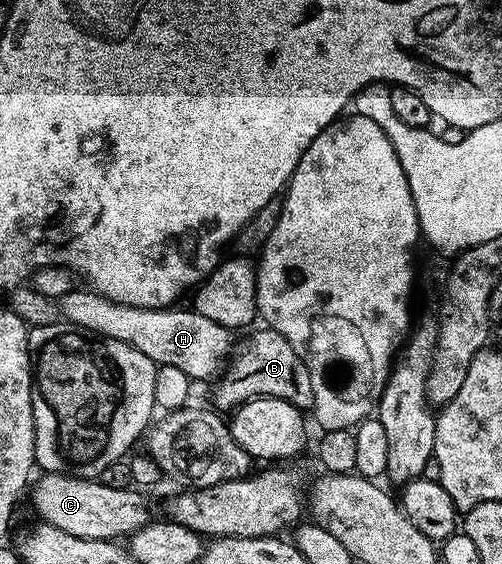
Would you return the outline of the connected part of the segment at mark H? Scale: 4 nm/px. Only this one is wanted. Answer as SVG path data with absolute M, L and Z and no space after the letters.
M76 287L69 294L65 294L57 301L62 319L68 324L75 324L78 328L88 328L105 338L117 338L117 342L125 342L133 346L133 350L141 350L145 358L149 358L155 365L173 366L183 370L191 382L197 380L214 381L224 371L229 357L237 343L232 329L224 324L213 322L213 318L205 318L205 314L195 311L194 307L168 306L166 308L142 308L132 304L122 304L111 300L107 296L92 290L90 287Z

